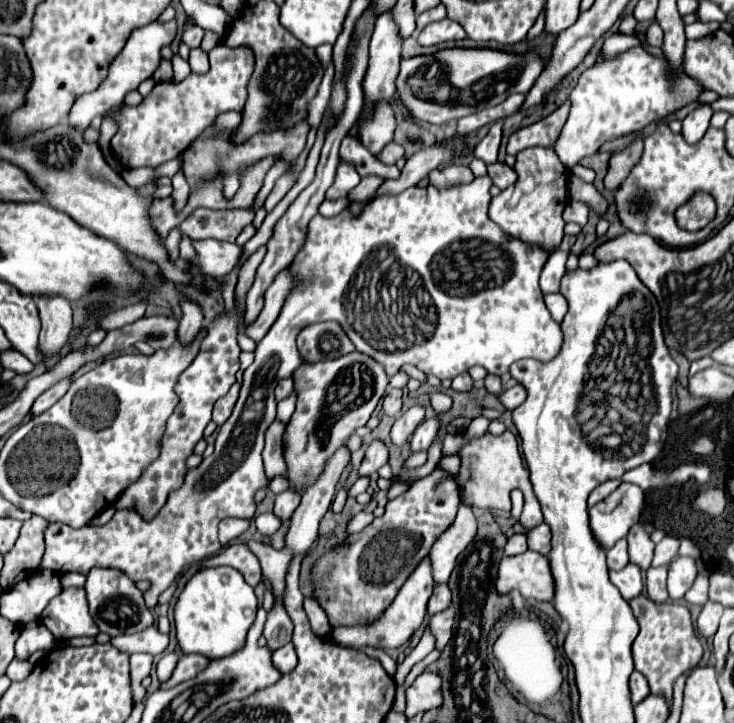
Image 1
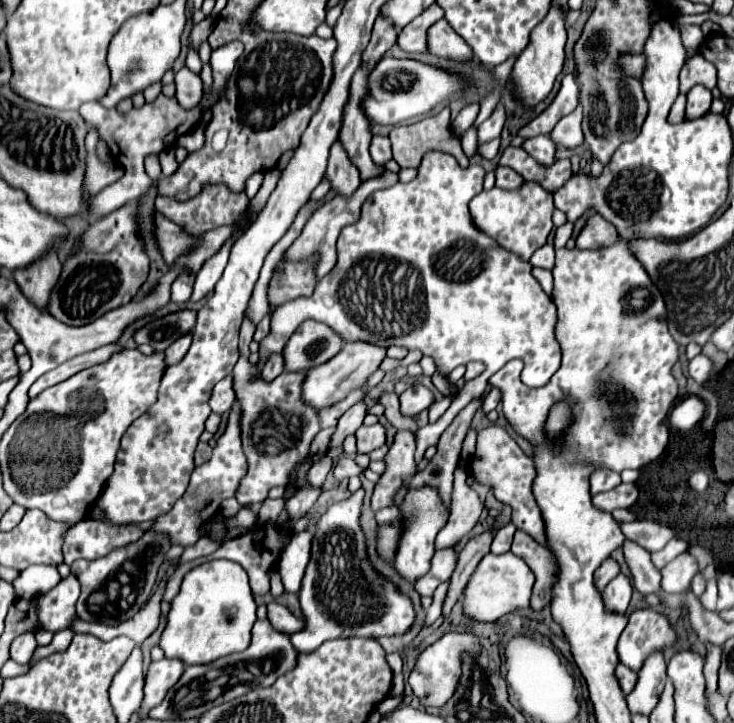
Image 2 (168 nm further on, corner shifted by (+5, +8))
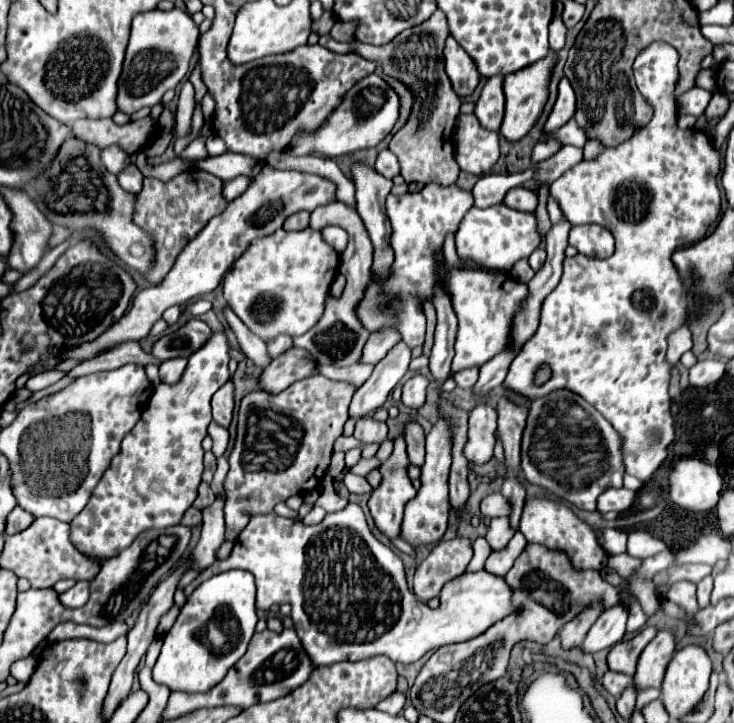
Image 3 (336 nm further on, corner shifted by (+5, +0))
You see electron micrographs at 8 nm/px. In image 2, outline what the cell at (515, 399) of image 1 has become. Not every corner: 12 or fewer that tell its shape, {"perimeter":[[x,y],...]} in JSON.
{"perimeter":[[490,389],[484,397],[482,411],[488,415],[500,403],[498,389]]}

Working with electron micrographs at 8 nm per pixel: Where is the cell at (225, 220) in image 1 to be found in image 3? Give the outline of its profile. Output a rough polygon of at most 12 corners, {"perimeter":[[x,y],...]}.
{"perimeter":[[190,171],[144,179],[134,221],[156,235],[156,263],[226,209],[224,181]]}

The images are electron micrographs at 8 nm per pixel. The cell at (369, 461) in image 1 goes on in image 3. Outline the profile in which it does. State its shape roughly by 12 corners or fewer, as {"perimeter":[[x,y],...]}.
{"perimeter":[[372,417],[356,423],[354,437],[362,445],[388,439],[386,423]]}

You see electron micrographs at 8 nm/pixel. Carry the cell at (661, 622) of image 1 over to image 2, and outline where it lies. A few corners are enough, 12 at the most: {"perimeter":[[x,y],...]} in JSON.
{"perimeter":[[654,609],[630,615],[616,653],[638,671],[654,649],[676,641],[668,619]]}

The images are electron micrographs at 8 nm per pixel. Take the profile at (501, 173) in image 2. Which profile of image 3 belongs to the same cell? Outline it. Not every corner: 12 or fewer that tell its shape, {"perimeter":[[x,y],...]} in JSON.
{"perimeter":[[512,187],[504,203],[518,211],[534,211],[538,197],[524,187]]}

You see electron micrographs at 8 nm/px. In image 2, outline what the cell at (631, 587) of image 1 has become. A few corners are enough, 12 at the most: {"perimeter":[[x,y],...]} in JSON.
{"perimeter":[[620,573],[602,593],[608,613],[624,613],[632,597],[630,579]]}

